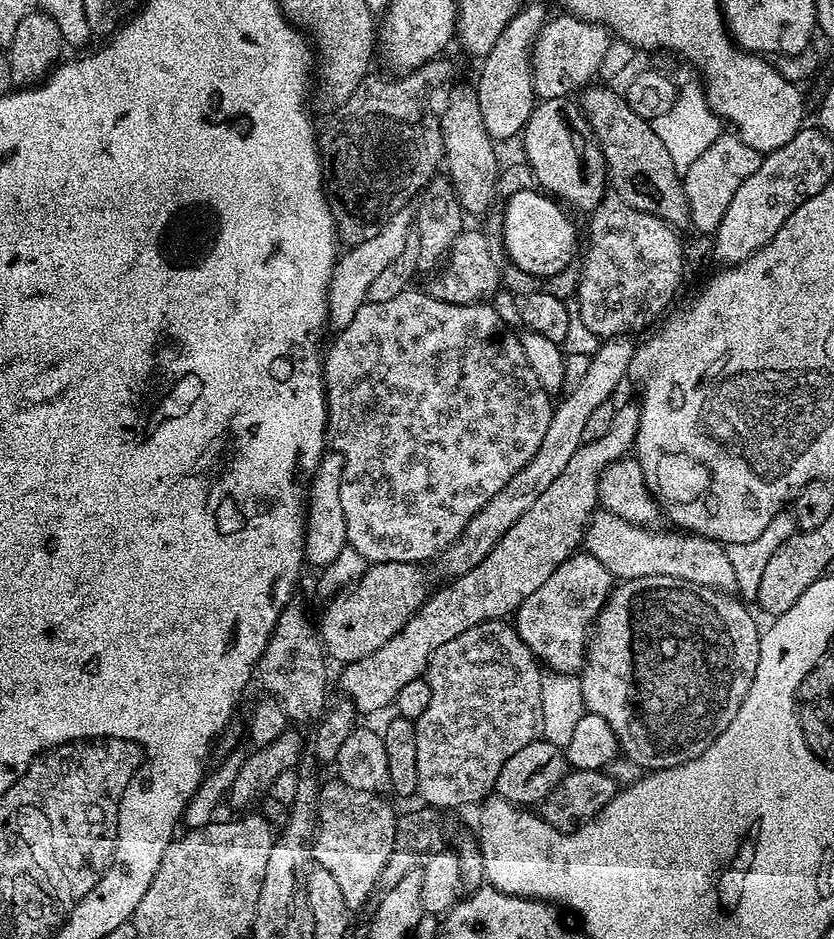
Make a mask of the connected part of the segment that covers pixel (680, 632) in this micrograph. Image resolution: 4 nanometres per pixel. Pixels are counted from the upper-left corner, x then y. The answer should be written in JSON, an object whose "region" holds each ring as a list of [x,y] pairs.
{"region":[[[647,576],[617,583],[605,602],[604,609],[597,614],[594,631],[591,633],[586,649],[584,666],[578,676],[584,707],[589,713],[606,720],[606,724],[616,735],[619,751],[645,770],[678,766],[682,762],[690,762],[698,758],[698,754],[702,754],[702,750],[706,750],[706,746],[710,746],[714,738],[718,738],[718,734],[722,734],[722,730],[726,730],[726,726],[734,722],[744,701],[744,695],[750,690],[754,682],[754,674],[758,670],[762,632],[759,627],[756,629],[756,620],[743,608],[745,605],[739,599],[736,601],[731,600],[732,598],[731,595],[718,592],[714,588],[703,588],[697,584],[682,582],[678,578]]]}

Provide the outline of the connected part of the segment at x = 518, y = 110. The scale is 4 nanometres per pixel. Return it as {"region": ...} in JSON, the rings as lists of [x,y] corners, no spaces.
{"region":[[[525,3],[518,15],[509,22],[494,50],[482,57],[480,81],[474,84],[482,122],[488,128],[488,137],[494,142],[519,137],[523,133],[538,97],[532,85],[532,46],[544,28],[546,15],[540,4]]]}

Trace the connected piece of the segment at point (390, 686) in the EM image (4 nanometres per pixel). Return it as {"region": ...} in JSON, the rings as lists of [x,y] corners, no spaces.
{"region":[[[635,403],[624,404],[615,409],[614,420],[610,430],[597,441],[581,444],[580,449],[566,462],[566,470],[538,494],[534,506],[502,534],[500,541],[466,574],[447,581],[445,588],[431,593],[424,605],[386,642],[386,646],[378,646],[374,654],[366,654],[366,658],[358,658],[354,662],[343,665],[340,671],[340,688],[345,692],[357,713],[380,712],[395,701],[398,690],[406,686],[406,682],[421,679],[427,673],[428,663],[445,642],[450,638],[458,638],[470,626],[478,626],[487,620],[504,620],[511,617],[517,608],[566,562],[566,558],[581,547],[584,529],[598,508],[600,494],[598,482],[608,465],[615,460],[623,460],[633,451],[640,410]]]}

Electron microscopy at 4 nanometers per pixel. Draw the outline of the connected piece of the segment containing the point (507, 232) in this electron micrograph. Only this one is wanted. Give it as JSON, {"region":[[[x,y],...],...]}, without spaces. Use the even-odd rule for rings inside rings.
{"region":[[[540,190],[518,192],[506,200],[502,247],[507,259],[528,276],[545,278],[556,275],[577,259],[576,228],[553,197]],[[576,256],[576,259],[574,259]]]}

